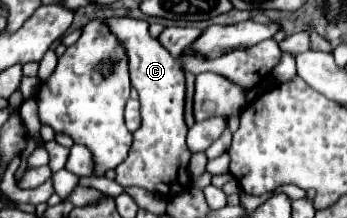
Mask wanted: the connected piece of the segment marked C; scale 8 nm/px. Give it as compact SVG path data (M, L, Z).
M111 17L105 25L117 35L125 55L129 59L131 85L139 93L141 101L141 127L133 133L133 145L127 159L115 169L115 181L123 187L135 185L159 193L163 197L175 197L189 185L189 159L191 153L185 145L187 125L183 119L185 105L185 77L179 59L171 57L169 51L149 35L149 23L131 17Z

